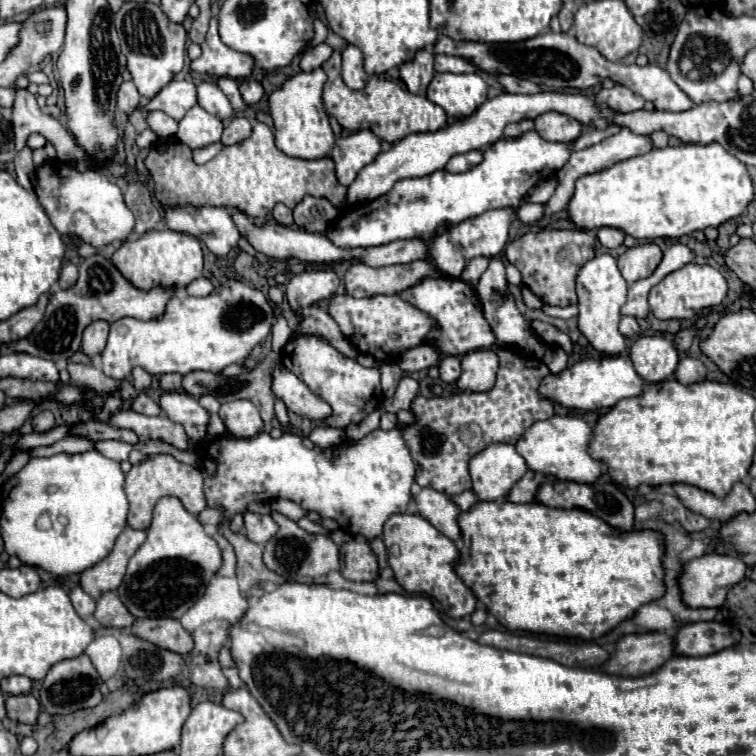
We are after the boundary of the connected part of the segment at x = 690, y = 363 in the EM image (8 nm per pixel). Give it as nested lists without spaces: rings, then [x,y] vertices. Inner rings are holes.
[[[684,357],[680,359],[678,367],[676,367],[676,379],[684,385],[690,385],[690,383],[696,383],[696,381],[702,381],[706,377],[706,367],[702,363],[700,357]]]

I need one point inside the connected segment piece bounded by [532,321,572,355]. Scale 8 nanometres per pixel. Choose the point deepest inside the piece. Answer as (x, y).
(549, 333)

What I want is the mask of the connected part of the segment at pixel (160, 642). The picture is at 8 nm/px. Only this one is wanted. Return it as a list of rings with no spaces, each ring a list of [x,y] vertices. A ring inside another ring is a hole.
[[[136,619],[130,633],[180,655],[190,653],[194,647],[192,635],[180,625],[178,619]]]

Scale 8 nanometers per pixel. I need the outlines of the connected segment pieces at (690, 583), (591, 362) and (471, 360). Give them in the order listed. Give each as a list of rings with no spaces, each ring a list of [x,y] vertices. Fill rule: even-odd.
[[[702,555],[698,559],[686,561],[682,565],[682,575],[678,577],[678,585],[682,591],[682,603],[686,607],[692,609],[708,609],[708,607],[722,607],[726,593],[746,577],[748,573],[748,565],[738,559],[738,557],[730,557],[730,555]]]
[[[616,355],[616,357],[602,357],[602,359],[584,359],[564,369],[558,375],[548,375],[548,379],[544,379],[544,387],[540,387],[540,393],[572,409],[596,411],[596,409],[614,407],[620,399],[642,395],[644,385],[646,381],[634,371],[632,361],[628,357]]]
[[[494,349],[470,351],[462,357],[462,375],[458,387],[464,391],[490,391],[496,381],[498,355]]]

